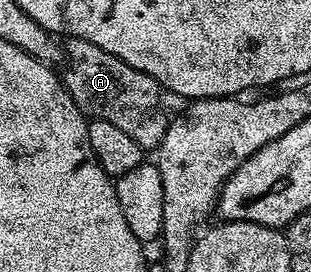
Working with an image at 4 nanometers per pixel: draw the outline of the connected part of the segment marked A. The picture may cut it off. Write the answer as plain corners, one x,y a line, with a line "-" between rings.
67,37
61,45
62,85
70,93
80,114
90,120
99,118
103,122
111,122
116,124
116,128
128,130
135,136
141,135
146,117
158,102
160,87
156,79
83,38

